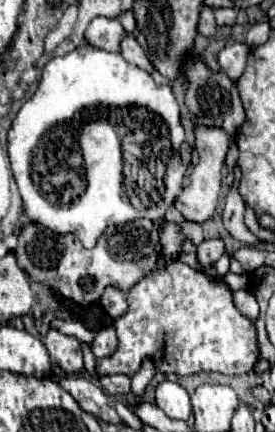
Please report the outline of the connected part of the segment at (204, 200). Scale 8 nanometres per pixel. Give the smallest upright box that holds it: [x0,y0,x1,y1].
[174,127,230,225]

